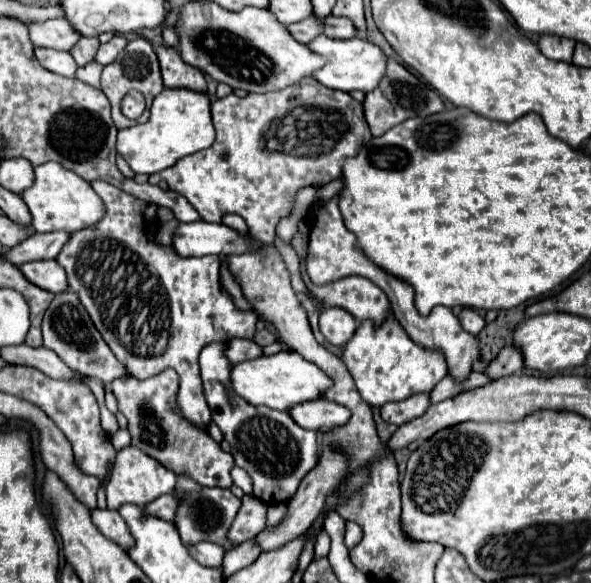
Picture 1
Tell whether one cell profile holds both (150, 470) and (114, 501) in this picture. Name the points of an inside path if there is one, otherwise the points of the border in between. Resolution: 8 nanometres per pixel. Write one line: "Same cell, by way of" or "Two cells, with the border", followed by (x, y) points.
Same cell, by way of (125, 475), (113, 494)

